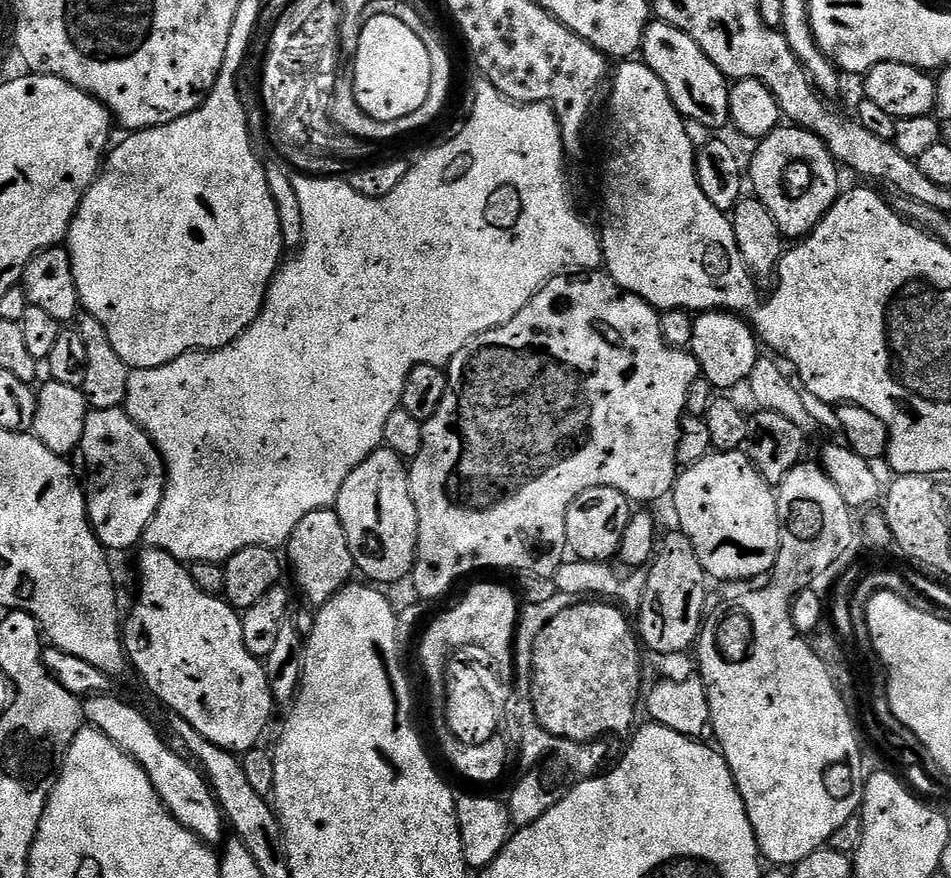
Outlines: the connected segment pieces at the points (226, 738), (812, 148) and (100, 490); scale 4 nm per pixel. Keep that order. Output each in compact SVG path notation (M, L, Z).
M148 548L140 556L140 593L136 596L136 605L132 608L132 617L127 617L126 623L122 628L122 639L124 641L124 651L127 659L136 667L138 675L144 679L144 684L175 714L179 719L190 722L202 738L217 744L219 748L225 748L227 752L243 754L250 749L257 747L264 736L264 731L268 728L268 723L272 720L272 708L274 701L272 699L272 682L268 679L267 667L262 663L261 657L250 654L246 650L246 642L242 642L242 622L241 613L228 603L227 599L206 594L206 590L198 590L198 582L194 582L191 571L181 561L175 560L170 554L166 554L157 548Z
M781 126L773 130L769 136L765 136L763 140L759 141L759 143L755 145L755 148L756 153L752 156L752 165L750 165L749 168L747 165L746 168L747 175L750 177L750 188L756 191L753 192L755 199L760 200L762 206L766 206L766 210L770 210L770 214L774 214L774 222L778 222L780 233L786 238L803 238L808 236L814 230L814 226L818 226L820 219L834 206L834 202L839 198L842 191L842 185L840 185L841 169L838 167L836 161L832 159L832 155L828 153L828 147L821 142L818 136L815 136L813 132L806 131L805 128L799 126Z
M123 408L114 410L91 409L86 418L86 430L82 430L82 442L78 456L84 459L86 495L88 497L88 520L94 534L109 553L124 552L144 539L146 526L156 517L158 506L164 497L166 469L164 459L156 449L154 441L128 417Z

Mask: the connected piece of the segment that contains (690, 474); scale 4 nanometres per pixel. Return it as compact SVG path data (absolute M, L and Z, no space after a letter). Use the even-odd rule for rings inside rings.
M743 451L708 453L702 462L683 469L676 477L670 501L676 507L679 531L690 538L705 572L716 580L752 580L755 576L767 577L780 553L780 505L773 485L767 484L760 471Z

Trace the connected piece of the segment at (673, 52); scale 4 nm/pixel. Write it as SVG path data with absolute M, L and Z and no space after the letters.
M653 19L644 32L642 60L666 86L672 105L689 121L697 120L704 128L720 128L729 123L730 81L722 70L682 30L665 20Z

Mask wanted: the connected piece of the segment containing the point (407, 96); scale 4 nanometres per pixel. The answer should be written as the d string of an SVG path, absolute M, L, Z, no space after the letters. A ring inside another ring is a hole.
M378 16L365 19L354 63L356 65L350 69L350 75L354 82L358 106L362 106L362 110L378 122L394 122L398 118L414 114L414 110L418 110L418 106L422 106L430 94L432 72L430 50L414 30L410 30L409 26L396 17Z

